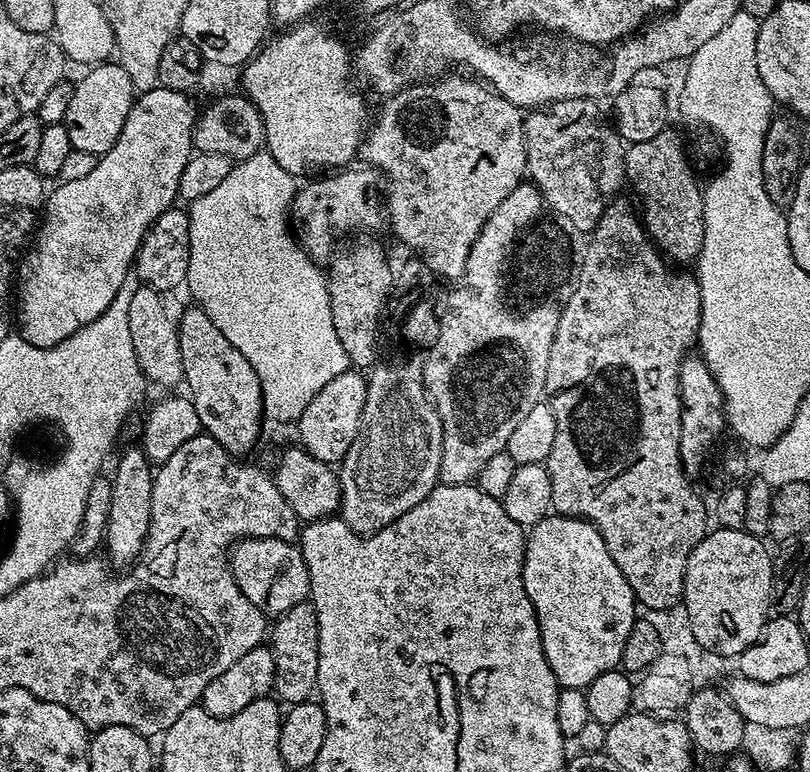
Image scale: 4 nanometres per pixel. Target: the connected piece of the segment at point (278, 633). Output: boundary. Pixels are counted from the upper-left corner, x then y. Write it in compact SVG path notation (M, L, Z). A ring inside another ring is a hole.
M311 602L294 606L286 614L275 617L270 628L270 651L274 658L276 683L274 692L285 705L302 704L313 699L318 678L318 618Z

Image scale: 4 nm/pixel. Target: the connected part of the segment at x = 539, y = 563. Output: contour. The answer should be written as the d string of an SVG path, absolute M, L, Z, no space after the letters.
M549 514L532 526L524 541L524 585L536 611L546 662L561 688L585 689L598 674L620 664L622 646L626 646L630 626L638 618L638 605L632 587L622 578L622 570L614 566L614 558L610 558L610 550L606 550L606 542L592 521Z

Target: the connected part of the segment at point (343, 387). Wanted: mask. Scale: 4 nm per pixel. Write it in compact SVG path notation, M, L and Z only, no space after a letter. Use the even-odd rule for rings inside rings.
M349 370L338 374L338 378L330 378L330 382L322 386L320 395L314 397L310 406L302 410L299 420L295 421L294 428L300 431L299 447L324 464L335 465L343 460L356 437L358 389L362 384L362 376L360 380L359 375L361 376L359 371ZM356 387L358 387L357 392Z

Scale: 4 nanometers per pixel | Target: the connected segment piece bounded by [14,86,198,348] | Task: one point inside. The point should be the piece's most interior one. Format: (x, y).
(90, 230)

